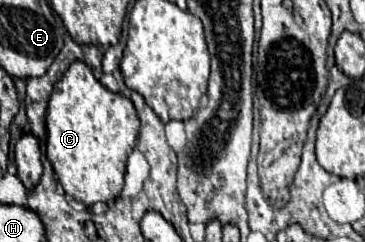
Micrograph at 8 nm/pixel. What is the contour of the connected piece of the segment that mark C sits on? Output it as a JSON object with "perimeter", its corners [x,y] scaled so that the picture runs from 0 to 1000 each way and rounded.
{"perimeter":[[[205,248],[189,281],[145,355],[129,446],[129,653],[178,802],[255,860],[266,835],[299,843],[332,810],[348,653],[381,554],[381,488],[359,413],[299,380],[233,256]]]}

